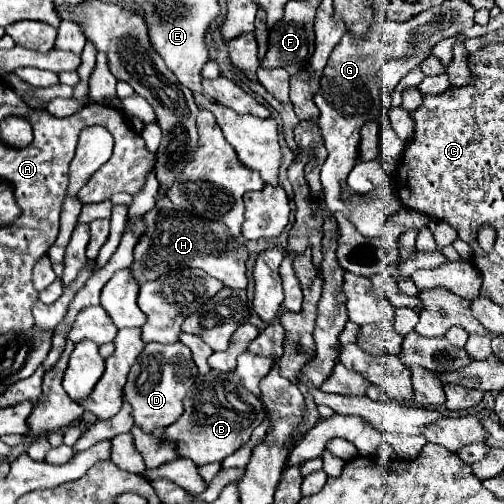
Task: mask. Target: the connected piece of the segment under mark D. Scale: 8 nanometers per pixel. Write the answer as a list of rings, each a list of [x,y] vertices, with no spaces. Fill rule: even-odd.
[[[149,342],[145,350],[137,356],[131,366],[127,384],[125,384],[125,400],[133,406],[133,418],[139,428],[145,432],[161,432],[169,424],[173,424],[183,412],[183,398],[191,384],[197,378],[197,366],[193,362],[191,350],[181,344],[157,344]]]

